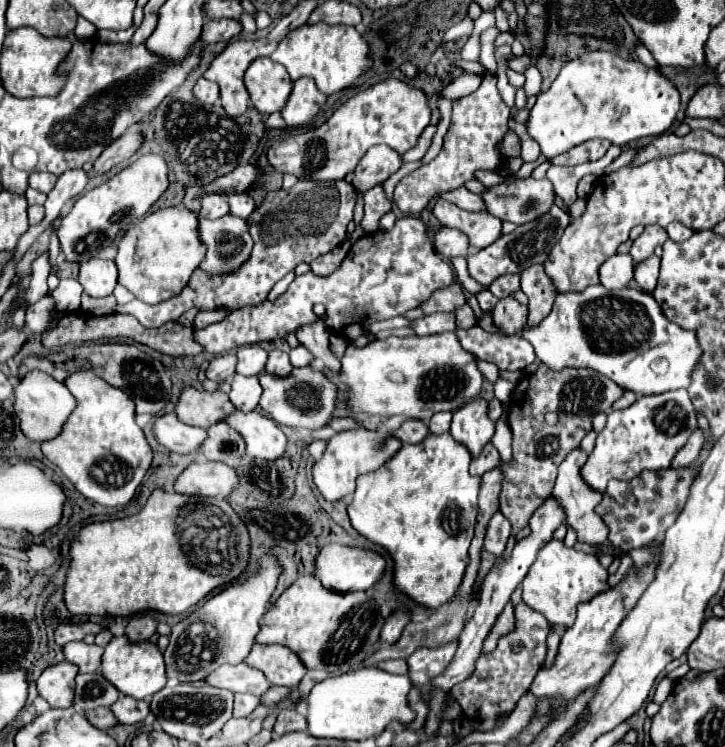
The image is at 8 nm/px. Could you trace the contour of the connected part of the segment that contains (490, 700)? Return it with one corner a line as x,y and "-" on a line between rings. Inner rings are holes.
519,603
515,607
515,629
499,637
495,651
481,653
471,677
451,689
451,695
459,701
463,715
469,719
473,731
495,729
499,719
507,717
515,709
517,701
529,691
531,681
545,663
549,631
551,625
547,619
529,609
525,603

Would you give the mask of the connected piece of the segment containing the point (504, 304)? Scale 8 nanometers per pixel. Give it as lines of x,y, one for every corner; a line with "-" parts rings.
505,297
493,311
493,325
505,335
515,335
525,327
527,305
517,303
513,297

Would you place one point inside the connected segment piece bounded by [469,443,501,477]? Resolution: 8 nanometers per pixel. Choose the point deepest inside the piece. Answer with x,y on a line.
489,459

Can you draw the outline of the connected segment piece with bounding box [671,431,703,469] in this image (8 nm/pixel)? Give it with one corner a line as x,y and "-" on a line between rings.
695,433
695,437
691,437
691,441
687,441
687,445
683,449
679,449
679,453
673,459
673,469
687,469
699,455
703,445
703,433

